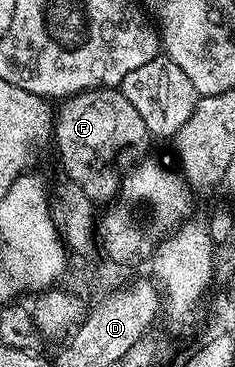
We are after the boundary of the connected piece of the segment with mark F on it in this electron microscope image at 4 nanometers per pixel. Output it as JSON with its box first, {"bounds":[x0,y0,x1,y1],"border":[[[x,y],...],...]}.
{"bounds":[52,87,151,199],"border":[[[110,87],[88,89],[76,96],[64,98],[55,109],[52,140],[55,145],[57,141],[57,157],[61,160],[62,167],[65,168],[64,176],[68,180],[74,181],[89,197],[100,199],[101,196],[105,196],[105,199],[109,199],[116,194],[119,188],[117,165],[123,164],[124,161],[132,162],[133,153],[148,154],[145,152],[149,149],[151,135],[147,131],[147,123],[143,123],[139,111],[135,111],[135,107],[131,107],[127,95],[123,95],[120,88]]]}

